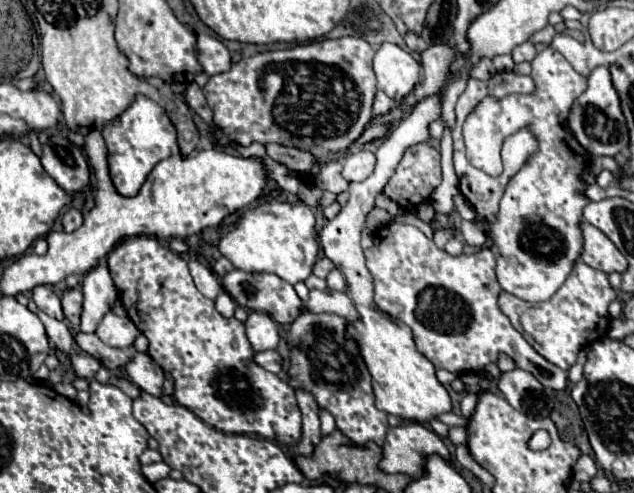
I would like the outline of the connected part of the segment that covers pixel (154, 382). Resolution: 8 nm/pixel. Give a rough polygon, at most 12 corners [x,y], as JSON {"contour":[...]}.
{"contour":[[134,351],[124,369],[142,391],[162,393],[164,371],[148,353]]}

